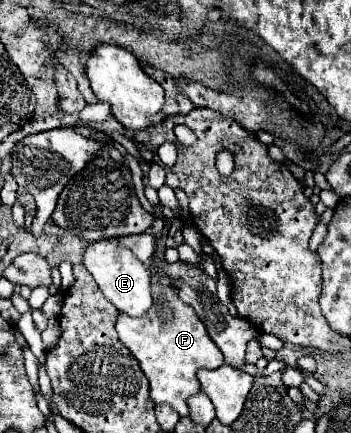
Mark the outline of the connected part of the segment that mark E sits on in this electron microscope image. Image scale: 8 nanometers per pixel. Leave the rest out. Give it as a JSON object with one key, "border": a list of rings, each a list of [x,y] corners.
{"border":[[[101,239],[101,241],[91,243],[85,251],[83,265],[93,275],[99,289],[103,291],[103,295],[121,313],[127,313],[131,317],[139,317],[151,309],[153,295],[151,295],[151,275],[149,275],[147,267],[127,247],[119,245],[115,239]]]}

